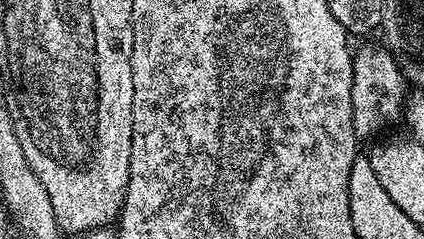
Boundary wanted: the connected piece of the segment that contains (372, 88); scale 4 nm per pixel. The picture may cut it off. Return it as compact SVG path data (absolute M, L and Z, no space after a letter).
M385 46L362 47L353 52L354 72L352 73L352 125L359 140L373 140L377 131L390 127L401 120L408 102L406 76L398 70L398 63Z

